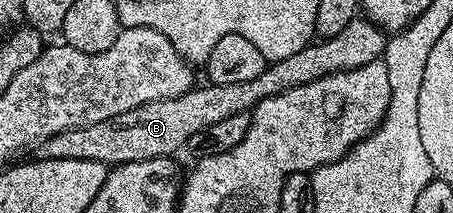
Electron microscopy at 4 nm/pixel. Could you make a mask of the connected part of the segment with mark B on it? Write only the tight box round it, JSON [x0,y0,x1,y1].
[37,17,388,165]

